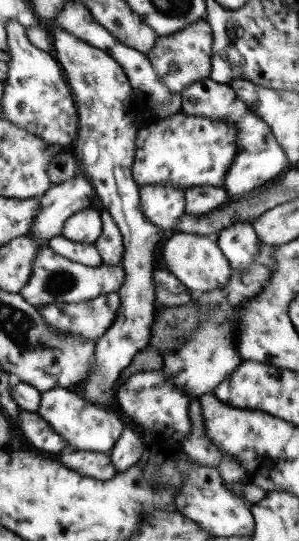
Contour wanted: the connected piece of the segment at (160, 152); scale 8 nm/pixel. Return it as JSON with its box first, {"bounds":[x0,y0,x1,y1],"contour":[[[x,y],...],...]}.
{"bounds":[133,112,239,190],"contour":[[[183,112],[150,121],[137,132],[133,179],[140,188],[145,185],[173,186],[179,190],[207,185],[224,188],[229,168],[234,164],[233,158],[239,152],[237,134],[239,129],[233,121],[185,115]]]}

